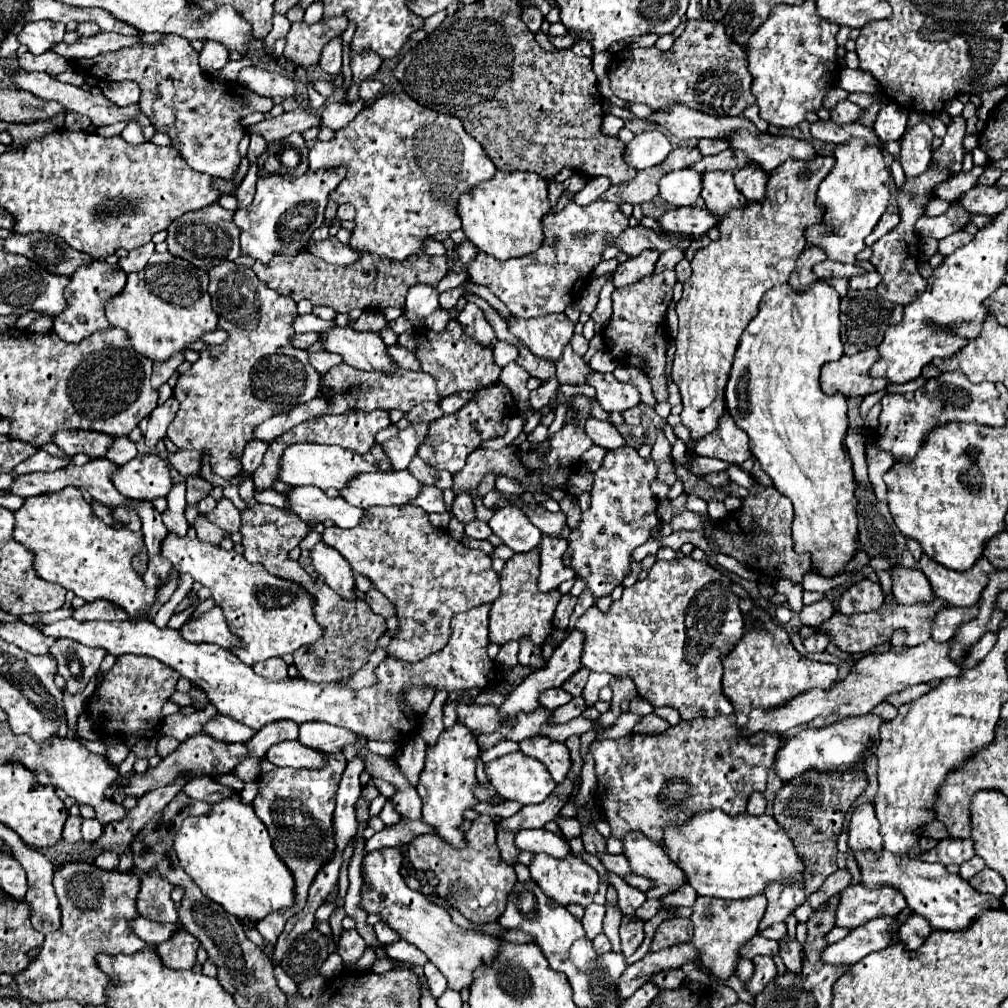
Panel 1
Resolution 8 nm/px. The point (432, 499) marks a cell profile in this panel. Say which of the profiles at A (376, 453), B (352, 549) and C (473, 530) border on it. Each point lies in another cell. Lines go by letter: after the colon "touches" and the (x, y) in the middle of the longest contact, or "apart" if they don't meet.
A: apart
B: touches (419, 506)
C: apart

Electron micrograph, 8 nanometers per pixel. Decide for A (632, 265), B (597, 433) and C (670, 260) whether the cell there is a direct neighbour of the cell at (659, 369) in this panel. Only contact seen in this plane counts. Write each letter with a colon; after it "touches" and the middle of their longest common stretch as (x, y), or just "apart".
A: touches (634, 283)
B: apart
C: touches (664, 270)

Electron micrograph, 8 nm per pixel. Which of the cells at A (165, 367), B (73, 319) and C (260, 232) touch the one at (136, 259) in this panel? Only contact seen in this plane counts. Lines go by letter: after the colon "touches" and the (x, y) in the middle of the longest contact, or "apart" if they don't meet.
A: apart
B: touches (121, 268)
C: apart

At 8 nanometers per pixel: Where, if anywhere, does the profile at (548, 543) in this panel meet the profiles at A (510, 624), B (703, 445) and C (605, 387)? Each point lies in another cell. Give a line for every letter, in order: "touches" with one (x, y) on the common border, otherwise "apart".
A: touches (539, 574)
B: apart
C: apart

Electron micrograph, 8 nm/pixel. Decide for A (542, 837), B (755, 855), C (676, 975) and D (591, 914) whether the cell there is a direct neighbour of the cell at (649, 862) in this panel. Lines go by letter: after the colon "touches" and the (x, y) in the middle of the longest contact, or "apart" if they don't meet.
A: apart
B: touches (675, 863)
C: apart
D: apart

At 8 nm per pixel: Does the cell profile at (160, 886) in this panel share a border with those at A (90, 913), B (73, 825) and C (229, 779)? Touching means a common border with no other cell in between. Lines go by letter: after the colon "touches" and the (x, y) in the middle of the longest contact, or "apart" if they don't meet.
A: touches (136, 896)
B: apart
C: apart

